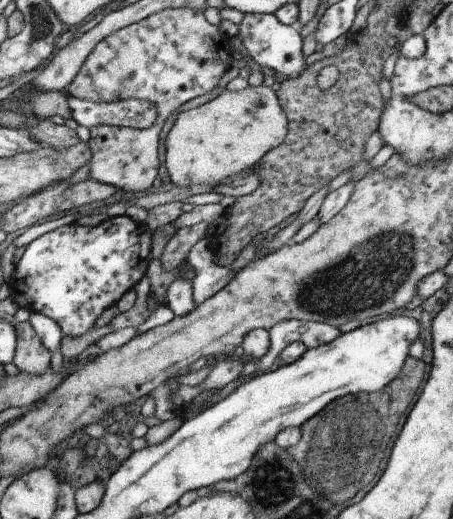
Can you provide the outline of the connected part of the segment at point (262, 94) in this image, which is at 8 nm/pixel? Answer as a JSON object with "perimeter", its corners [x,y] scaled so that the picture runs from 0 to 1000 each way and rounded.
{"perimeter":[[[545,166],[528,175],[494,171],[483,185],[384,231],[362,276],[364,324],[380,355],[470,356],[492,343],[530,337],[627,270],[634,231],[596,168]]]}

